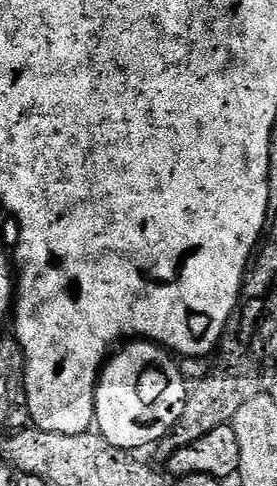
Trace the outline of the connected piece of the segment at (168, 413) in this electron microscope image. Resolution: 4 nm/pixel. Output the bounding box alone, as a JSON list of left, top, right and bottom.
[94,338,188,450]

